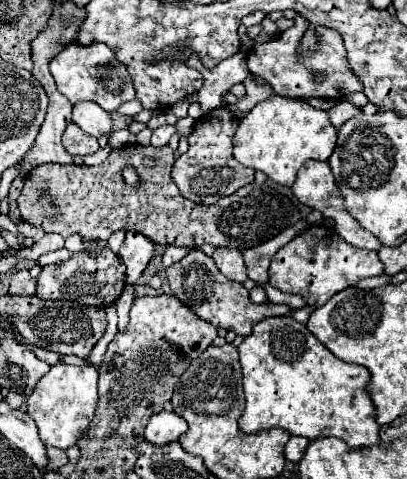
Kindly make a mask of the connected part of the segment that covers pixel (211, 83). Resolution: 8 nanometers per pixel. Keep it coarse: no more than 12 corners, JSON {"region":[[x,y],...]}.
{"region":[[245,51],[204,69],[195,53],[186,64],[199,70],[201,109],[221,107],[223,93],[249,75]]}

